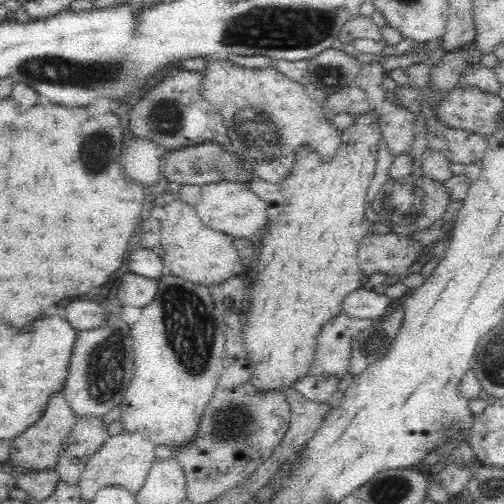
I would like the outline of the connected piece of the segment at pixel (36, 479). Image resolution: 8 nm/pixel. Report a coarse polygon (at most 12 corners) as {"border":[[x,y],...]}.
{"border":[[12,466],[15,486],[38,502],[61,480],[55,469],[30,472]]}

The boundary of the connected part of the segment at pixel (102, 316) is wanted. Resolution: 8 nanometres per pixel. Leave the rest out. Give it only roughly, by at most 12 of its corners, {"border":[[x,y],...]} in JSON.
{"border":[[74,300],[66,318],[80,333],[108,320],[108,311],[93,300]]}

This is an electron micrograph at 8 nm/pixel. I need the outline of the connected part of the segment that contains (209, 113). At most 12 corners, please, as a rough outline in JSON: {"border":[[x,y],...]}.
{"border":[[172,70],[130,110],[129,128],[163,150],[215,142],[237,154],[200,94]]}

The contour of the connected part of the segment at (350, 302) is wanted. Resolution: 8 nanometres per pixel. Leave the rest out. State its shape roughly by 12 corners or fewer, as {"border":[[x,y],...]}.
{"border":[[360,287],[342,302],[351,317],[379,320],[390,299],[381,290]]}

